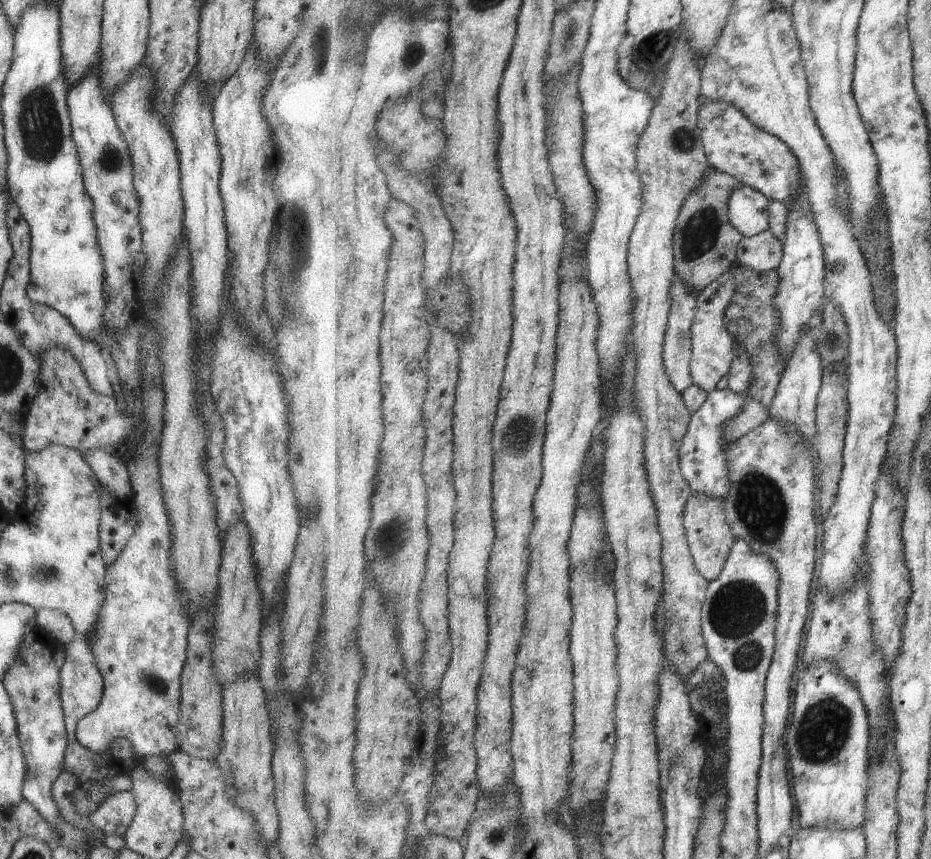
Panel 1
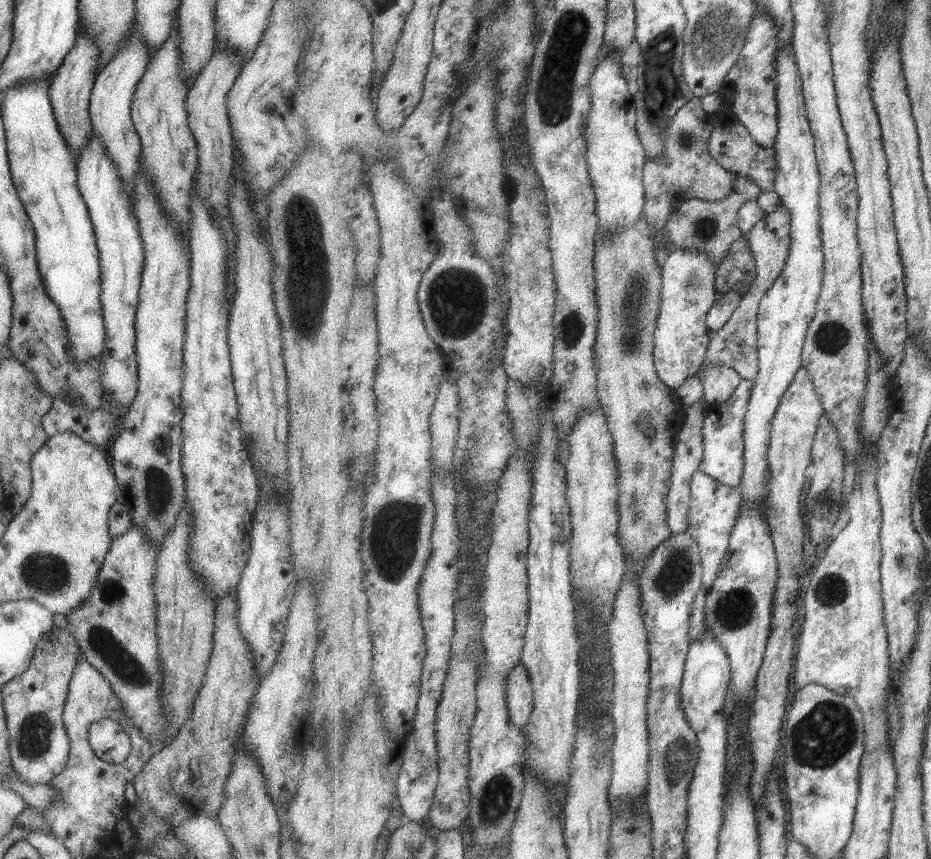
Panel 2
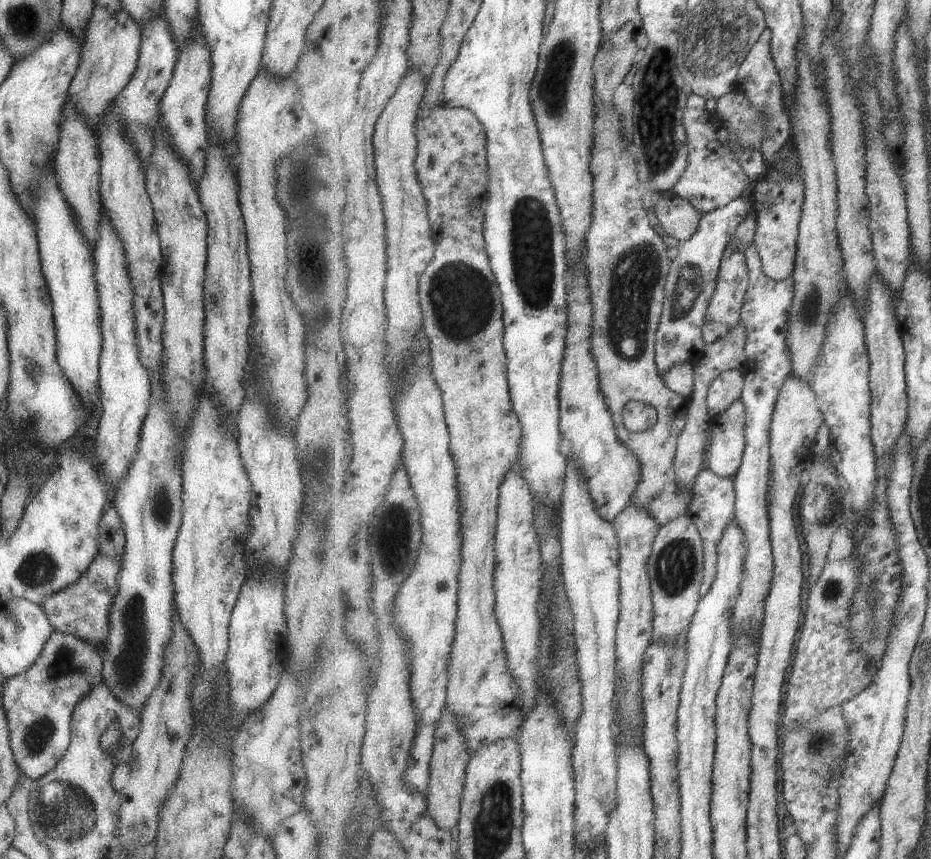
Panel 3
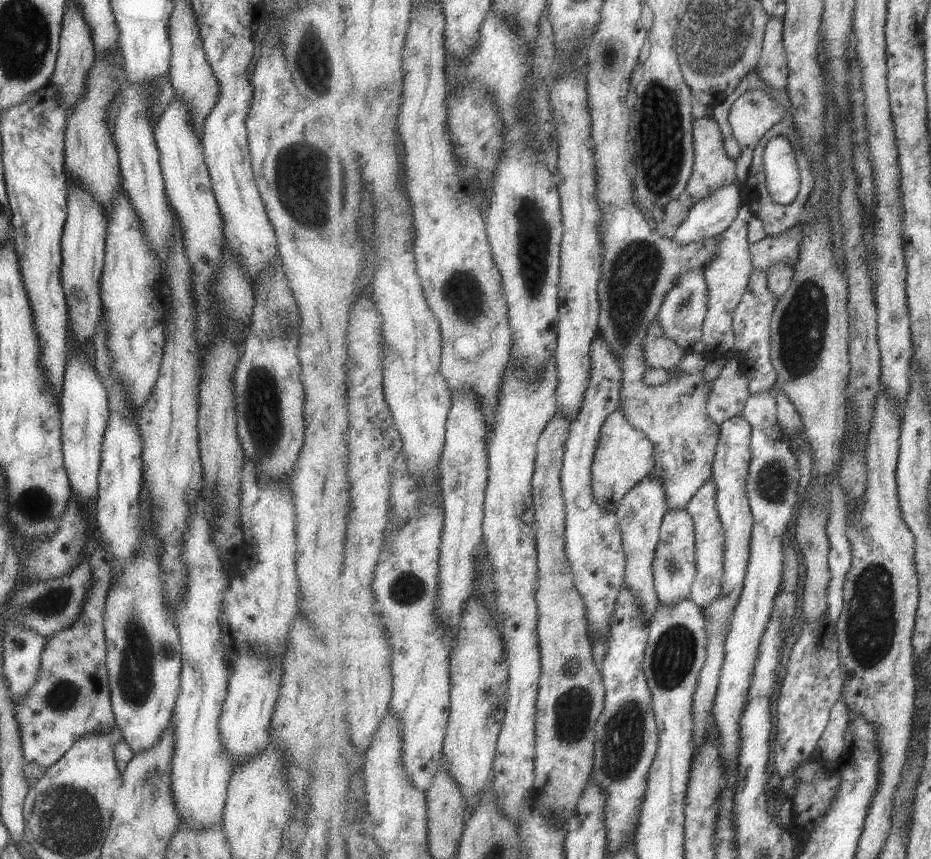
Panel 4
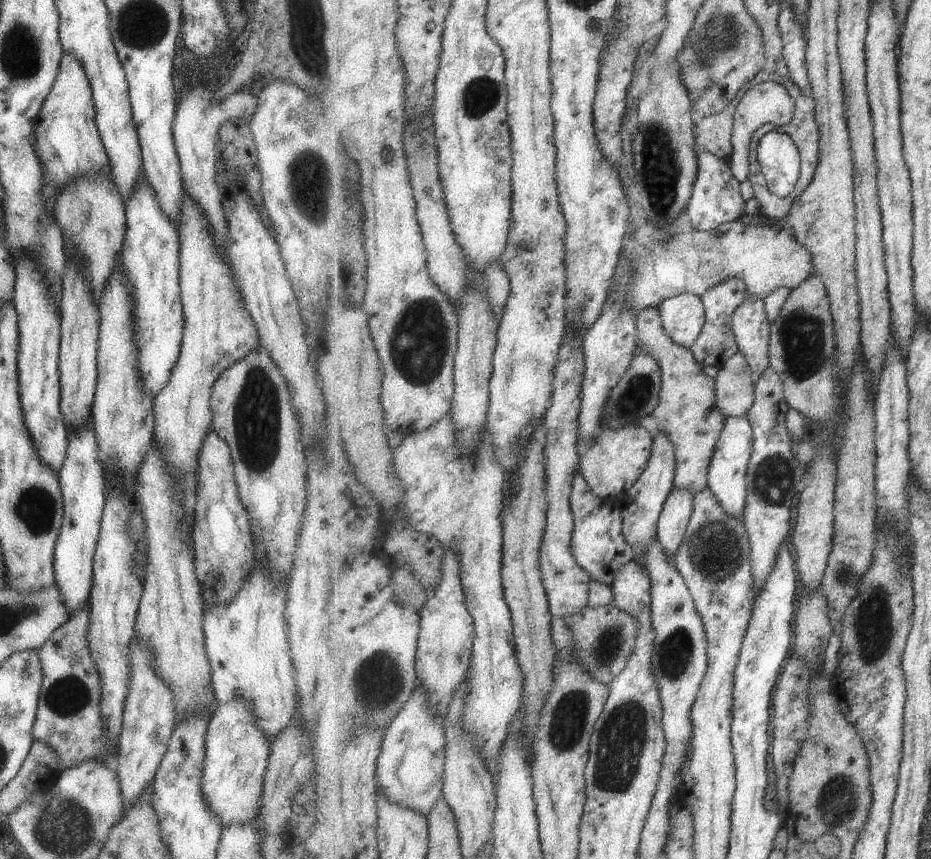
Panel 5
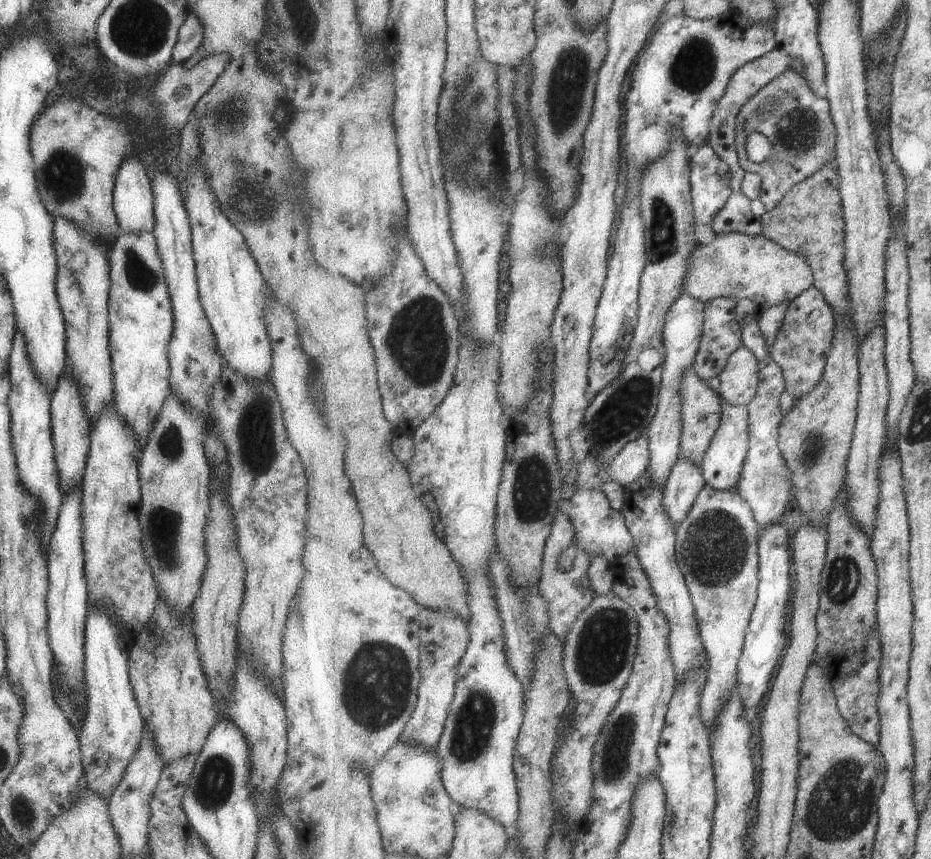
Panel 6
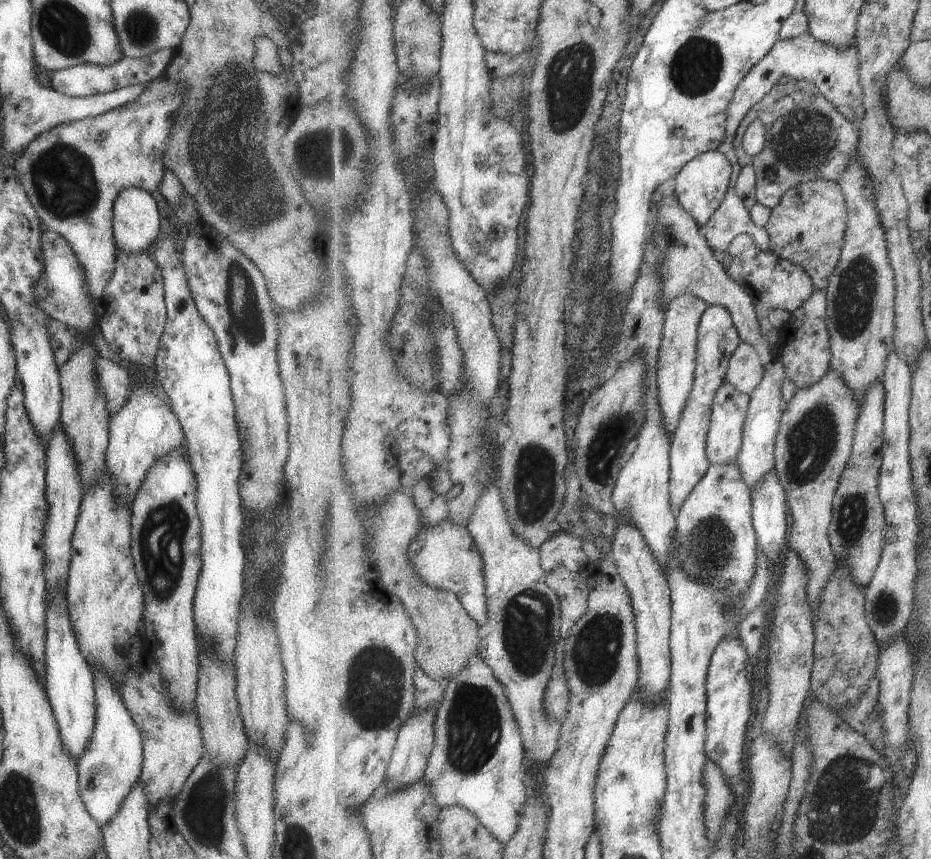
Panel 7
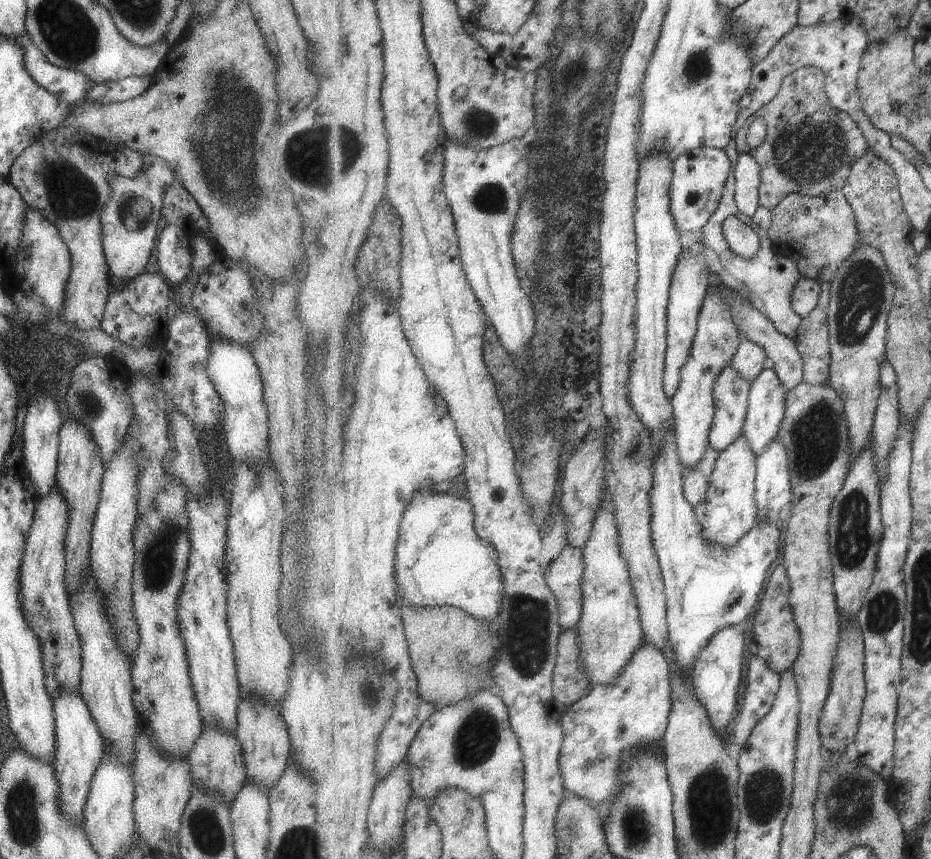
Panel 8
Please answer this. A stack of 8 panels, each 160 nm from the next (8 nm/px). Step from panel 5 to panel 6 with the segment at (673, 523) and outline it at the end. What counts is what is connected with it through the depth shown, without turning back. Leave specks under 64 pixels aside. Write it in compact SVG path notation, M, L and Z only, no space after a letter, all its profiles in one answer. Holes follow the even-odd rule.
M680 456L670 479L664 484L664 507L675 524L688 517L693 503L706 484L702 466L689 457Z

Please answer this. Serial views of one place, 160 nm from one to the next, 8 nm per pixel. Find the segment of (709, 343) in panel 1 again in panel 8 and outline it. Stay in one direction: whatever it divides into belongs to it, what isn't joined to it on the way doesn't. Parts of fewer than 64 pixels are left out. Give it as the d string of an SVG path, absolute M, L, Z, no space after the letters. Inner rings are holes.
M743 337L737 355L732 361L732 366L752 385L765 371L767 358L765 350L759 344Z

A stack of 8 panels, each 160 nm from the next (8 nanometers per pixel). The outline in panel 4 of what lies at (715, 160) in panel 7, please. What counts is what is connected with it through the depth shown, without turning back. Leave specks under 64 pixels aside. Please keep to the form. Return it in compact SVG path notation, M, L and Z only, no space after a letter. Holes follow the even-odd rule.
M739 186L718 188L689 209L688 218L673 239L688 245L722 235L735 222L743 204L743 190Z

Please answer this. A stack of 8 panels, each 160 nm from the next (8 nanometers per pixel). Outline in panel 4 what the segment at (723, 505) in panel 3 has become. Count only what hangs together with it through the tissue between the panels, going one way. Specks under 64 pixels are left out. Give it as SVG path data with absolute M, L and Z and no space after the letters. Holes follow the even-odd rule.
M711 479L707 481L699 492L692 498L688 504L687 512L696 521L696 565L697 574L692 582L691 598L703 610L708 609L723 594L723 577L726 565L726 532L722 523L720 512L717 506L717 497L719 495L716 482Z

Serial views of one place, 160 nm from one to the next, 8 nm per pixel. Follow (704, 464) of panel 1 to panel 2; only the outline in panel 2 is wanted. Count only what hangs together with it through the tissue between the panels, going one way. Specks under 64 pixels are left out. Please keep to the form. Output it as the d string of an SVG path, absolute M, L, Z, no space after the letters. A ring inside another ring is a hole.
M743 379L726 403L715 403L708 406L703 425L704 457L699 471L707 473L721 484L736 489L740 488L744 476L744 424L752 396L753 383L753 381Z

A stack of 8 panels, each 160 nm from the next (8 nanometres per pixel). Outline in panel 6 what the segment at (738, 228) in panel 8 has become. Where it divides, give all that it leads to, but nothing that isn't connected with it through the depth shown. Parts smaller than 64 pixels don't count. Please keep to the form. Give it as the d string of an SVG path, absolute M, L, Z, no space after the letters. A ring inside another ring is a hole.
M743 233L715 234L711 244L698 245L688 267L684 292L702 303L732 297L737 303L739 322L748 315L755 315L759 321L767 310L777 305L789 306L814 286L814 272L808 260L789 252L764 234L756 237Z

